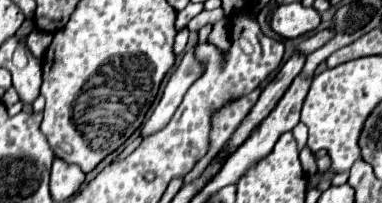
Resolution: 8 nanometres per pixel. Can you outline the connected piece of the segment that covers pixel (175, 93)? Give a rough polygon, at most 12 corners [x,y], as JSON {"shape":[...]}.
{"shape":[[188,49],[140,135],[152,135],[172,119],[204,63]]}

